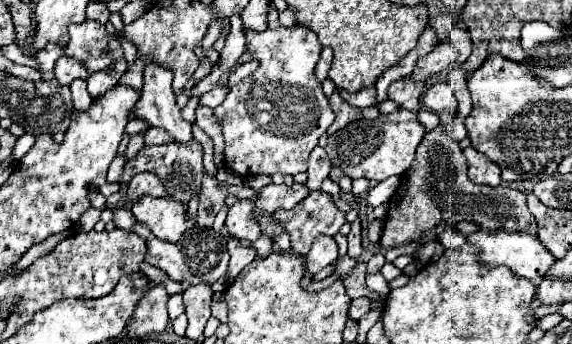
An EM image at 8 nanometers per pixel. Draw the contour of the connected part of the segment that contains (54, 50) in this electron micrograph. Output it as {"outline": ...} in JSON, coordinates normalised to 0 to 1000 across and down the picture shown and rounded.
{"outline":[[[84,125],[84,137],[70,142],[63,154],[63,177],[66,177],[66,206],[73,218],[73,235],[84,235],[94,224],[94,183],[101,166],[112,160],[112,142],[108,137],[98,137],[94,125]]]}

